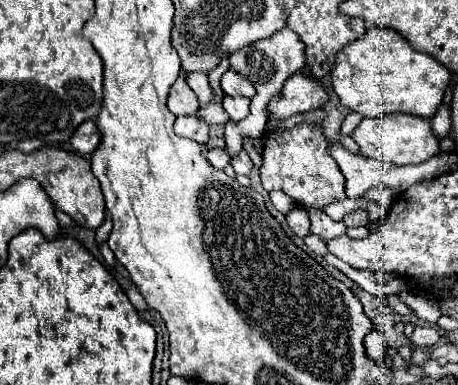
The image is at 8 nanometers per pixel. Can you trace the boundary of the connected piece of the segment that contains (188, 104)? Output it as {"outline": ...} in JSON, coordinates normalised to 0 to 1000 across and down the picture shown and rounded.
{"outline":[[[391,200],[391,205],[378,216],[373,242],[369,242],[369,288],[391,304],[391,299],[426,299],[430,283],[434,283],[430,247],[426,247],[421,231],[408,221],[408,210]]]}

